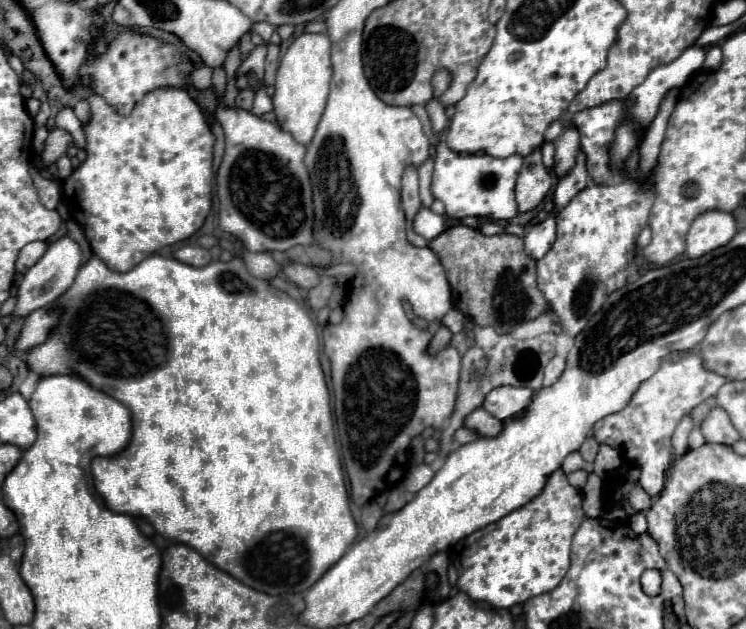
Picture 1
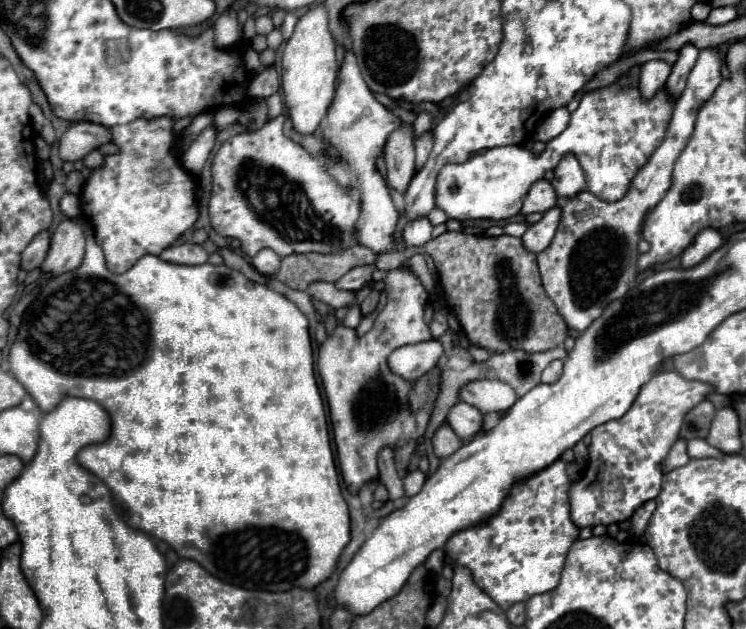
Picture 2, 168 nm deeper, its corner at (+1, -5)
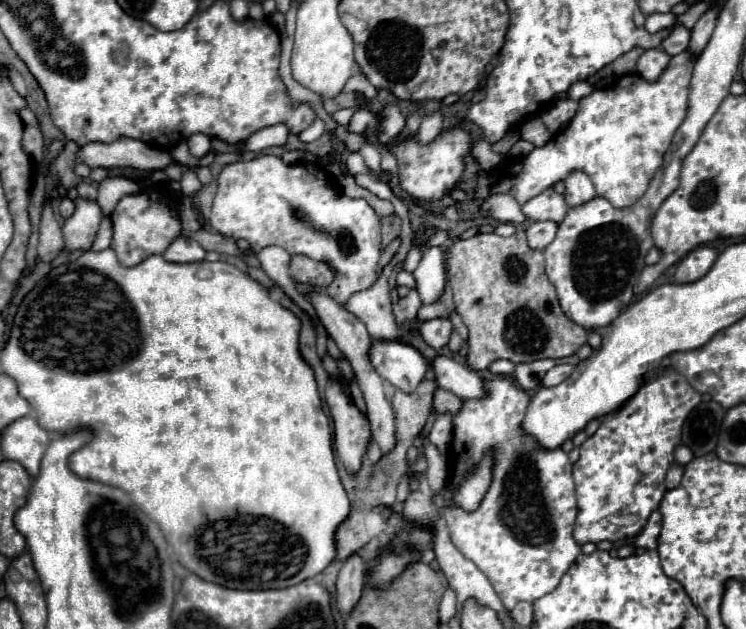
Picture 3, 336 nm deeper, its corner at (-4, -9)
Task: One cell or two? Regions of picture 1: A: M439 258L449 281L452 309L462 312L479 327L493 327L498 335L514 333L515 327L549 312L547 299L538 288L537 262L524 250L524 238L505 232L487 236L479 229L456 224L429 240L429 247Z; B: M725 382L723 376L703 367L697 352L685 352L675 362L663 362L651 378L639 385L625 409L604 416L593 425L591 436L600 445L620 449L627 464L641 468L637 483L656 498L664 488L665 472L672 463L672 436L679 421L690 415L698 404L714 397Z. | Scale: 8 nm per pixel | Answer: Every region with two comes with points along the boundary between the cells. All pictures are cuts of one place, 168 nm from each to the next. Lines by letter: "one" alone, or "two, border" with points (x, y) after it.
A: one
B: one

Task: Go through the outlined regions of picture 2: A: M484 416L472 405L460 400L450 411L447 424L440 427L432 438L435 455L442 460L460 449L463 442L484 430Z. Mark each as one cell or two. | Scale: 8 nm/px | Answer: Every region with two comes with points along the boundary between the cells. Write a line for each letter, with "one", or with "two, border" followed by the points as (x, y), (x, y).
A: two, border (447, 424), (455, 433), (463, 441)

